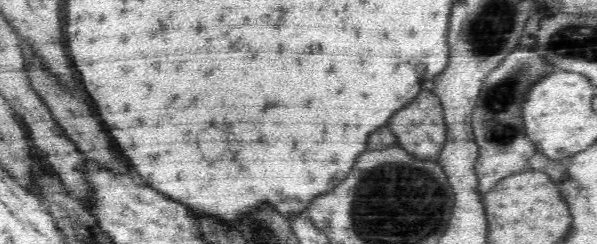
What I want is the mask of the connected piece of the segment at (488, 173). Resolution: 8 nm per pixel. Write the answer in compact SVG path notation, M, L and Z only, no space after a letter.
M519 46L504 57L500 66L486 77L471 118L473 140L479 148L479 155L474 165L478 177L478 194L483 196L497 184L498 180L512 176L514 172L526 170L528 160L537 153L536 145L525 135L520 110L526 90L536 82L534 78L540 80L550 72L552 66L542 62L542 58L534 50L526 50Z

